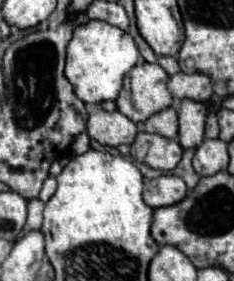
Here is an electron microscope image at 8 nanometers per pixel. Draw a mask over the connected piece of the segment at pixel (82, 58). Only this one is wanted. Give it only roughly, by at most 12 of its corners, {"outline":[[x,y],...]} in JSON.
{"outline":[[80,24],[64,76],[86,104],[116,100],[138,62],[130,34]]}

